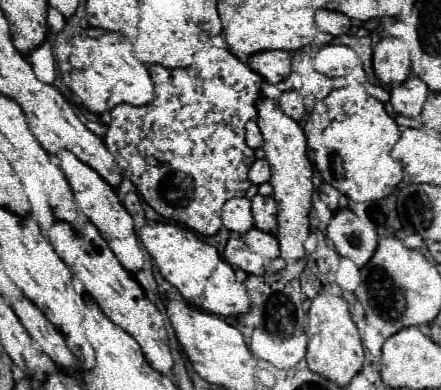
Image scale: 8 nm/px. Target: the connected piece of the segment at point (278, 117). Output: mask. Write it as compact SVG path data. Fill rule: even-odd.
M268 97L258 101L258 117L256 123L264 137L264 151L266 159L272 169L272 187L274 199L278 201L278 241L280 241L280 257L286 263L298 261L304 255L304 241L308 237L308 211L310 211L310 197L315 190L312 181L312 161L308 159L308 145L306 135L298 121L284 115L280 105Z

